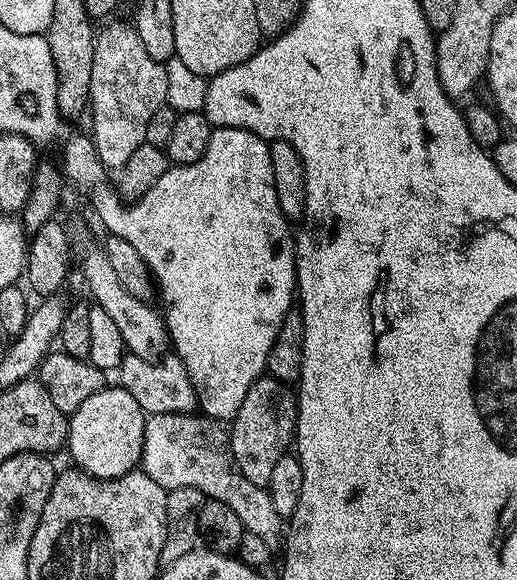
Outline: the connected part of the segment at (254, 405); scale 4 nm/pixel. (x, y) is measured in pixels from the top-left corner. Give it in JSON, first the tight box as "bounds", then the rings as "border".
{"bounds":[229,376,297,488],"border":[[[262,376],[249,388],[229,426],[231,458],[235,461],[235,469],[245,476],[245,480],[253,480],[253,484],[266,488],[277,460],[292,449],[296,413],[297,398],[288,383]]]}

